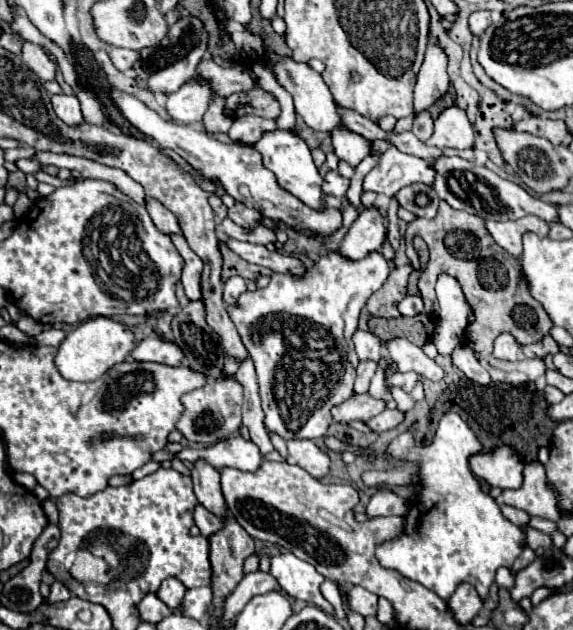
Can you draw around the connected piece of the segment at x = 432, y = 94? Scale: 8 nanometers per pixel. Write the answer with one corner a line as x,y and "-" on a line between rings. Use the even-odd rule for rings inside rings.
428,42
424,62
418,72
418,82
414,88
414,112
428,110
440,96
448,90
448,72
446,72
448,56
446,52
434,44

